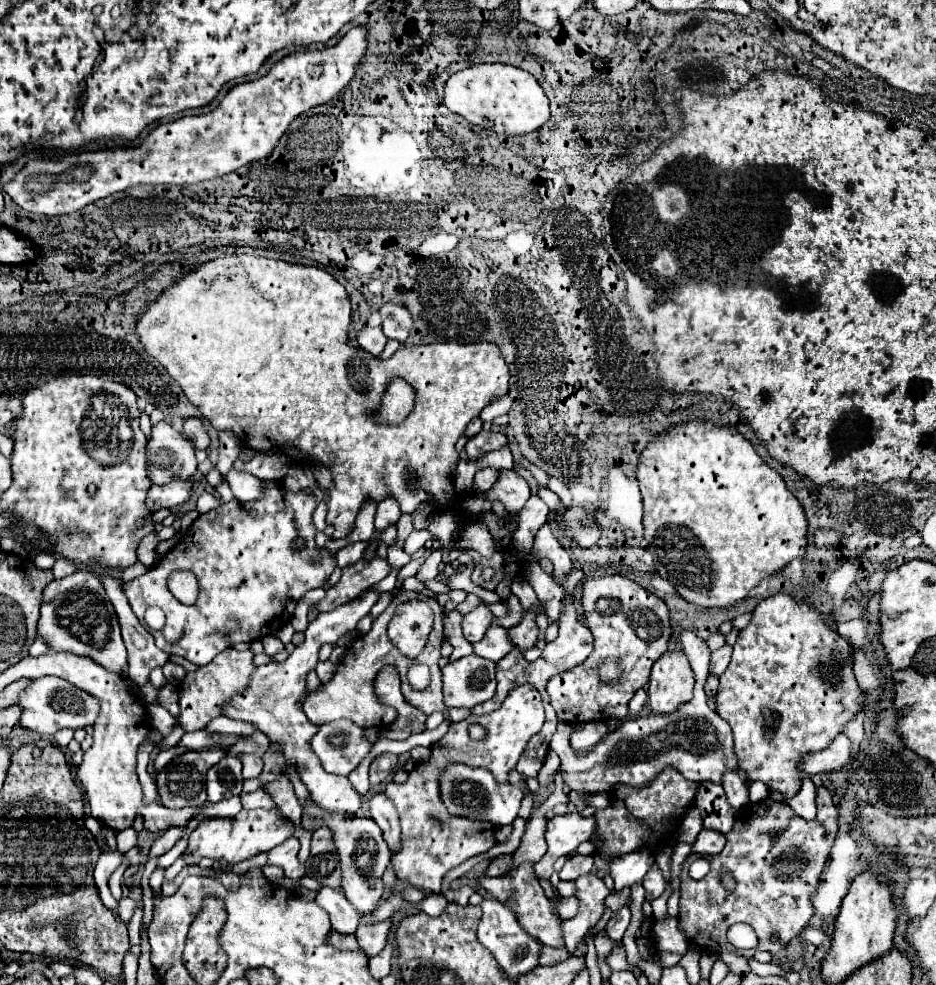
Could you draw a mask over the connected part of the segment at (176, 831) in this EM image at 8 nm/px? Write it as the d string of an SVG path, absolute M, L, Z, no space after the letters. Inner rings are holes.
M168 828L168 832L164 832L160 838L154 840L154 844L150 848L150 856L160 856L160 854L168 852L182 836L184 836L184 828Z

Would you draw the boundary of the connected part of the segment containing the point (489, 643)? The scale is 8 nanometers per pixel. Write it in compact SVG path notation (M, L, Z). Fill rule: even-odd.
M492 624L486 636L480 642L474 642L472 646L474 646L474 654L490 658L492 662L498 662L502 656L506 656L514 648L512 640L508 640L508 628L496 626L496 624Z

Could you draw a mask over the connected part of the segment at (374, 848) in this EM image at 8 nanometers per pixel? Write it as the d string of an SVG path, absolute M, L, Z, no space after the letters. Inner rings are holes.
M312 798L304 802L304 814L302 814L302 828L308 832L314 832L314 828L330 828L332 840L336 842L340 860L342 860L342 890L350 904L360 912L360 914L370 914L376 910L376 902L380 900L384 892L382 884L382 874L386 870L386 864L390 862L390 848L382 840L380 826L370 820L370 818L360 818L360 816L348 816L342 812L324 812Z

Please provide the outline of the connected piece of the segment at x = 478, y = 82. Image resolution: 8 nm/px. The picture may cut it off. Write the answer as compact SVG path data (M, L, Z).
M476 64L452 74L444 84L444 104L450 112L464 116L470 124L506 136L534 132L550 118L548 98L538 80L530 72L508 64Z

